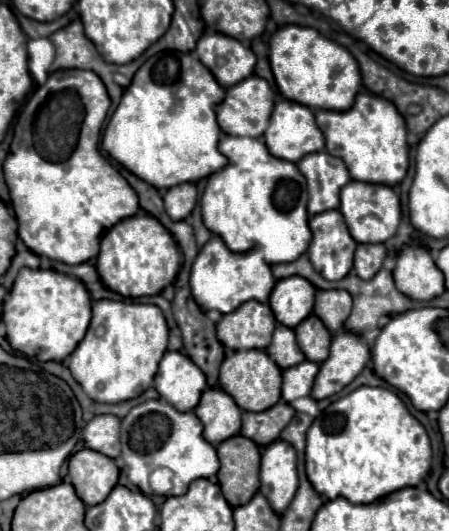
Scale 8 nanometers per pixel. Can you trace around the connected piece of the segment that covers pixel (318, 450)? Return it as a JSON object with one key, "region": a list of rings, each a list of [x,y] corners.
{"region":[[[358,387],[340,397],[314,419],[306,435],[306,475],[312,487],[326,499],[346,497],[352,503],[372,503],[402,487],[418,485],[428,475],[430,461],[432,449],[426,429],[412,417],[404,401],[386,387]]]}

